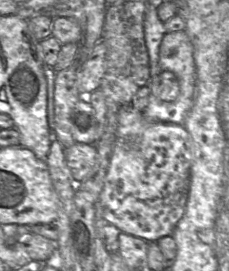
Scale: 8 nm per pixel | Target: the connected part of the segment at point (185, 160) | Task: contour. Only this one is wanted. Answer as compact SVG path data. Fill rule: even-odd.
M131 104L123 106L99 196L102 221L147 242L172 235L186 210L191 165L192 140L183 125L149 121Z

